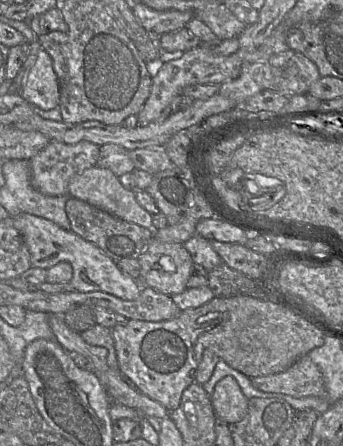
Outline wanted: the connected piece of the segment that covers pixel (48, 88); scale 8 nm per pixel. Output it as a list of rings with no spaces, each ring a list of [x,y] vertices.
[[[42,47],[20,94],[31,105],[36,105],[42,110],[58,107],[60,99],[58,77],[54,71],[51,56]]]

